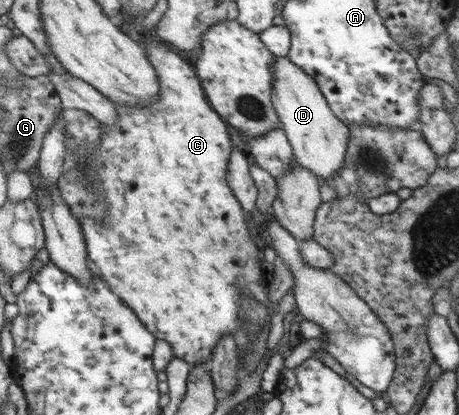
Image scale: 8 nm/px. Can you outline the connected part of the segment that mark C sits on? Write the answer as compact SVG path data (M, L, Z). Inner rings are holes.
M137 35L141 44L149 54L149 59L154 63L155 70L158 71L158 77L161 79L162 90L159 92L159 98L155 104L151 106L125 106L125 104L117 104L119 121L115 126L102 126L102 144L97 150L87 154L78 153L79 171L83 171L85 179L87 179L87 189L94 190L98 194L98 200L105 201L107 205L106 218L103 220L93 220L93 218L79 218L81 231L83 231L83 239L87 245L87 256L94 266L95 270L106 281L106 284L114 291L134 311L135 315L142 319L147 326L147 330L151 332L159 340L167 341L171 344L174 356L192 364L194 367L199 363L207 364L208 357L214 354L217 342L222 340L222 336L231 335L237 337L237 334L244 328L244 312L241 311L239 300L243 296L249 296L261 304L267 302L268 295L265 294L265 288L261 285L261 265L262 247L251 236L247 224L245 224L245 212L233 194L233 189L229 181L227 181L227 166L229 166L229 158L234 149L231 145L231 139L227 132L227 124L225 120L219 118L218 111L213 112L213 108L209 106L210 102L205 100L202 84L199 84L193 68L179 56L173 52L173 48L162 42L161 39L153 39L148 35Z

